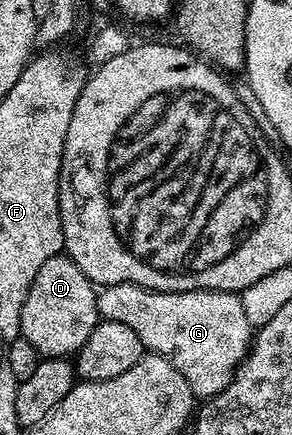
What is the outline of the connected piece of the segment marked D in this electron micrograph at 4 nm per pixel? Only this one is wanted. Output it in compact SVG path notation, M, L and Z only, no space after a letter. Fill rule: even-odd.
M60 256L45 260L41 272L37 272L37 280L29 288L29 296L25 296L25 308L21 308L21 328L19 333L43 358L65 358L79 353L79 349L89 340L89 332L101 321L99 316L99 296L97 287L91 282L73 259Z

